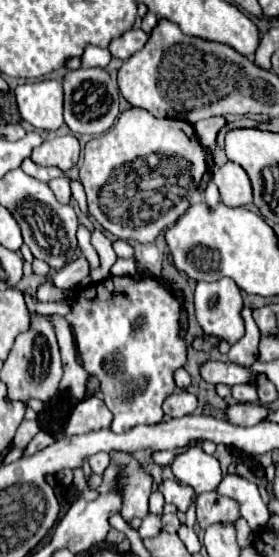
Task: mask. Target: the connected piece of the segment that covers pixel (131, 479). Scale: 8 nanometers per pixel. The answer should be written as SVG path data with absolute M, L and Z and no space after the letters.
M112 450L110 458L116 458L116 462L124 462L128 466L128 486L124 486L124 506L120 512L122 518L144 518L148 514L148 498L152 494L154 478L130 452Z

